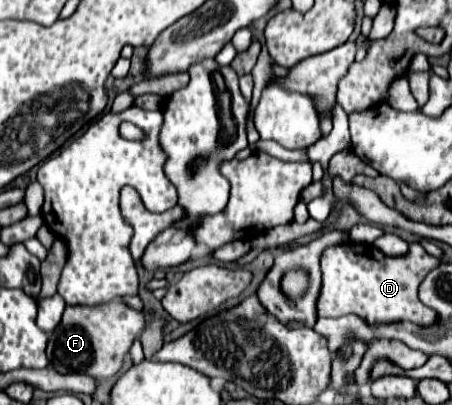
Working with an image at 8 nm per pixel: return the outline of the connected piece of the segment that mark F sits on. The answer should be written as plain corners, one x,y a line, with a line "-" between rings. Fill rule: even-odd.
120,300
110,304
96,304
96,306
66,306
60,326
50,334
48,340
48,360
50,364
62,372
80,372
92,378
110,378
114,376
124,362
124,354
130,350
130,344
144,328
144,314
132,310

